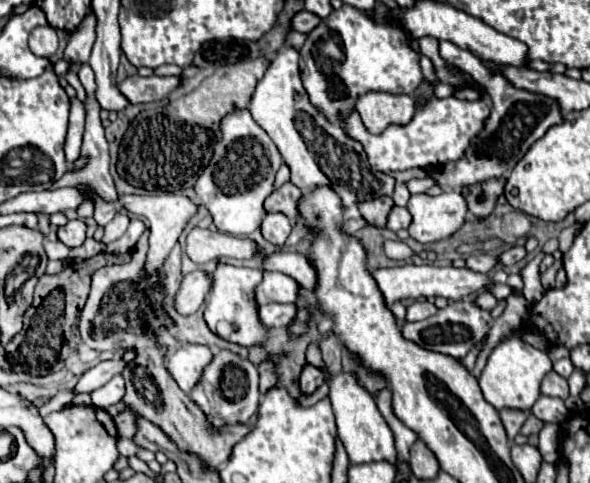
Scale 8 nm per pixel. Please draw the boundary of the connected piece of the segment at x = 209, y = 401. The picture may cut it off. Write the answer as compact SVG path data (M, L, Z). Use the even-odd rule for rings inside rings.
M217 351L211 359L211 363L205 367L201 379L189 393L189 397L201 407L207 421L215 427L221 427L225 423L249 423L251 415L259 407L259 373L257 367L243 359L237 353L231 351ZM225 397L241 397L241 401L227 401Z

